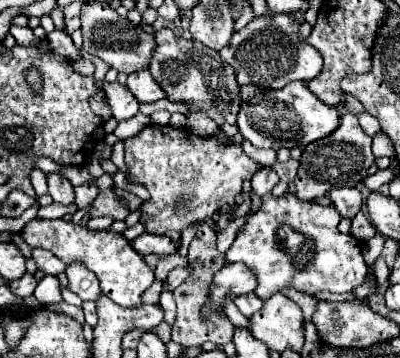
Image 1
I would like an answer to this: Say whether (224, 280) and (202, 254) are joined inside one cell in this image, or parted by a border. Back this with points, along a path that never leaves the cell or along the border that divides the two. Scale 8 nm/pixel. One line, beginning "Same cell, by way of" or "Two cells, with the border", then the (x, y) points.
Two cells, with the border (208, 308), (208, 305), (211, 302), (210, 286), (212, 285), (214, 276), (225, 266), (225, 263)

